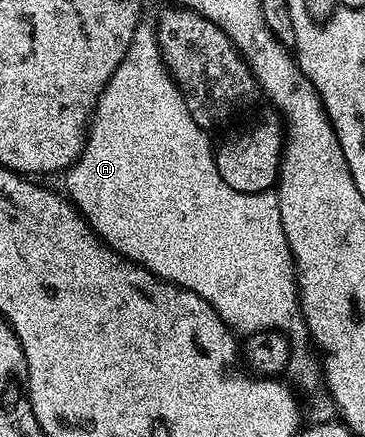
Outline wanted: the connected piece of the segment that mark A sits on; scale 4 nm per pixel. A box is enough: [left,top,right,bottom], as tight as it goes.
[62,22,322,396]

